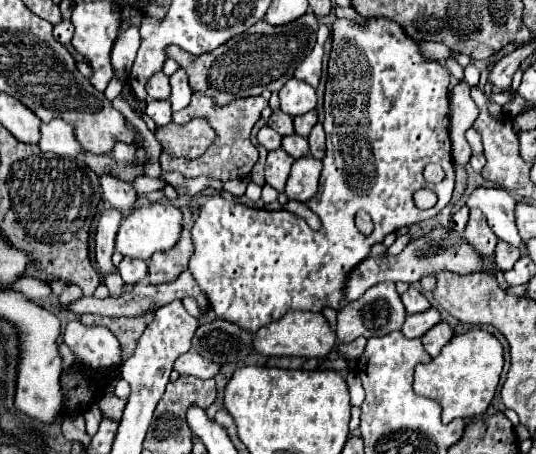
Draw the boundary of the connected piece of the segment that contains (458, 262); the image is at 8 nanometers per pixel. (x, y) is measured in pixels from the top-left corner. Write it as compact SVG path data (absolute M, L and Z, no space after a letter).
M437 227L431 229L429 233L421 235L419 239L413 239L399 255L385 255L385 257L367 257L367 261L359 263L359 267L355 269L355 273L349 275L347 279L347 287L345 287L345 299L347 301L355 301L359 299L369 287L381 283L381 281L403 281L403 283L419 283L425 275L437 275L441 271L451 271L457 275L471 275L471 273L491 273L501 289L509 289L503 271L495 265L493 257L485 257L481 255L471 243L465 241L465 237L461 233L455 233L451 229L445 227Z

